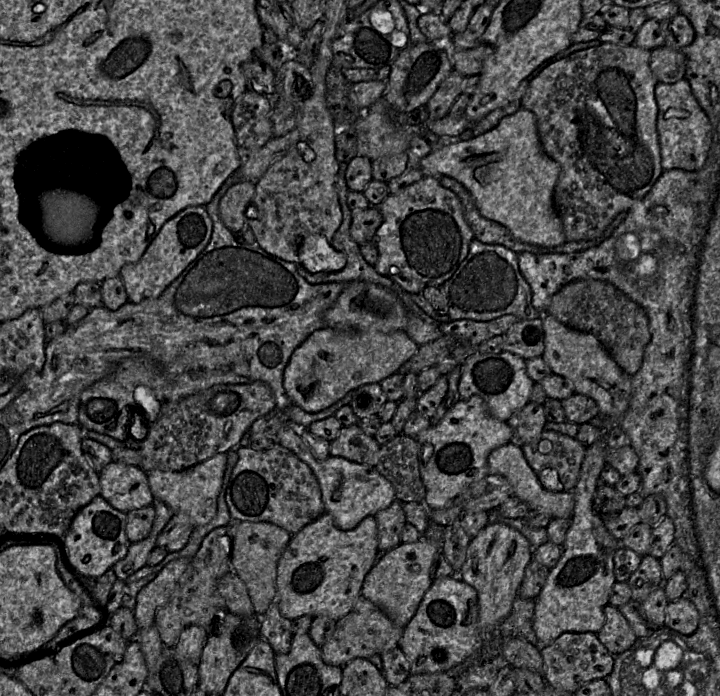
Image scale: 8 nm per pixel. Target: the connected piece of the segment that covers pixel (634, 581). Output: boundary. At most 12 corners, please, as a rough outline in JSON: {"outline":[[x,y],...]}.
{"outline":[[642,557],[627,583],[633,601],[664,583],[660,560]]}

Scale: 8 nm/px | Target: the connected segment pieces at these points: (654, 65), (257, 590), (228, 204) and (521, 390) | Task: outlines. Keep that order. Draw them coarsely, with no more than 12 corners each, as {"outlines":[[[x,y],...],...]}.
{"outlines":[[[662,45],[651,51],[650,69],[658,82],[683,79],[687,59]],[[232,522],[232,570],[256,613],[276,599],[278,562],[292,535]],[[255,183],[231,186],[219,202],[222,222],[233,234],[246,226],[245,210]],[[476,351],[461,364],[459,395],[506,422],[530,401],[526,361]]]}

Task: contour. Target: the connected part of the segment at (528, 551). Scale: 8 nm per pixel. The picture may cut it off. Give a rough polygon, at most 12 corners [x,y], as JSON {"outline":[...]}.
{"outline":[[500,522],[455,574],[477,592],[484,639],[510,614],[529,541]]}

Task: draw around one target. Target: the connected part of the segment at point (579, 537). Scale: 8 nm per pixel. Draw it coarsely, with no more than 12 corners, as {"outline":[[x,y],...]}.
{"outline":[[586,447],[563,553],[536,598],[546,647],[598,633],[620,547],[593,509],[609,448]]}

